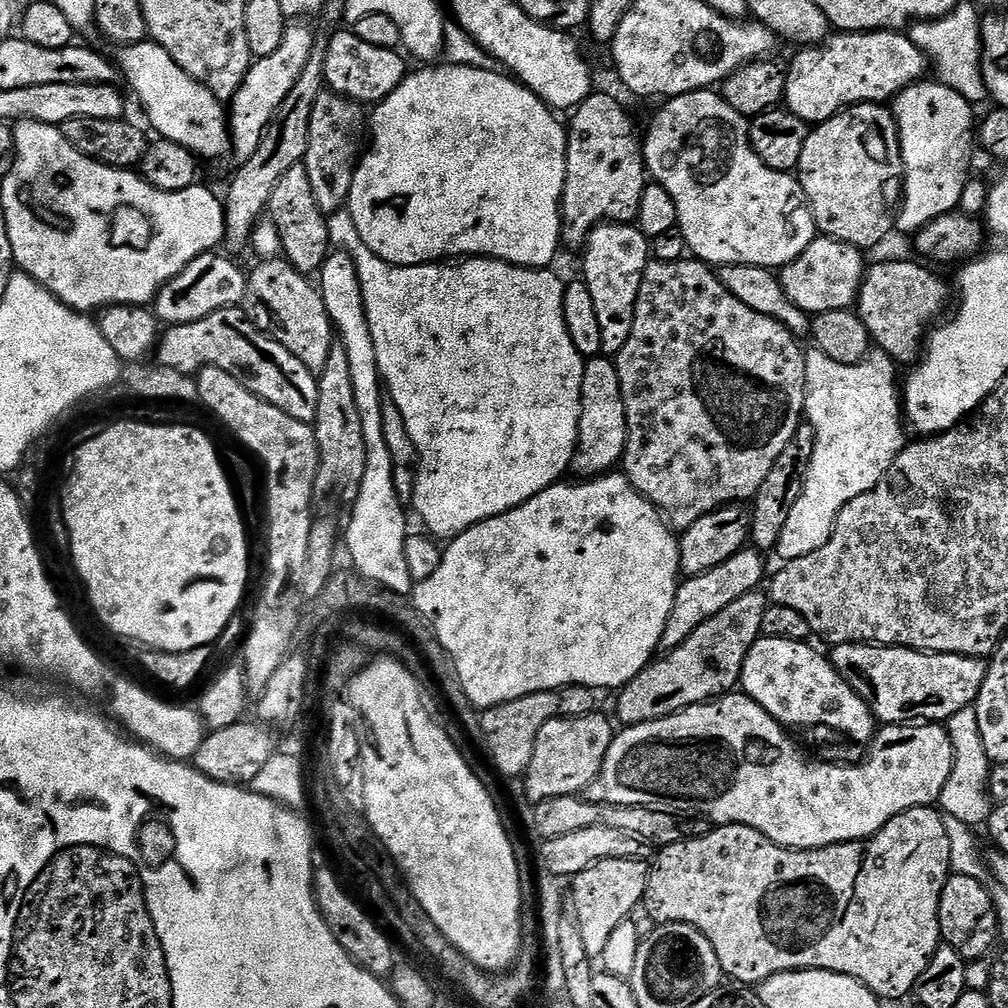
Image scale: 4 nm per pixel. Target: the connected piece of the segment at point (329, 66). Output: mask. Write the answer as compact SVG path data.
M355 31L336 32L327 37L327 42L328 49L324 51L325 85L338 95L361 105L375 106L385 100L410 71L409 65L404 65L405 57L397 49L370 46L370 42L362 42Z

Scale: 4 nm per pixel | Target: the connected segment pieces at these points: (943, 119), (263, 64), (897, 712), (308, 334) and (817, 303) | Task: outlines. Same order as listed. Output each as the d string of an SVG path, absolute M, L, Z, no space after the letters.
M931 79L908 85L890 104L904 159L902 203L894 225L897 233L915 234L934 218L957 211L972 168L972 144L974 148L974 133L978 128L977 117L972 117L974 106L958 90L950 90L950 86Z
M289 23L284 29L278 50L274 50L274 54L266 54L253 59L252 67L248 69L242 86L238 86L234 98L227 105L226 119L230 133L230 156L231 159L236 159L236 162L249 160L258 150L268 123L274 118L278 106L282 106L286 94L290 94L294 82L298 82L298 74L302 74L306 62L310 60L312 47L316 44L318 36L317 33L312 33L312 28L308 24L311 23Z
M837 644L831 649L830 663L836 673L868 704L872 715L881 725L946 722L958 710L971 708L982 690L987 663L975 656L918 652L915 648L894 648L874 644Z
M264 258L259 263L260 265L253 272L249 271L246 276L248 289L244 292L242 301L244 315L261 332L267 332L272 336L274 342L286 346L286 350L290 350L290 354L294 354L294 358L298 358L298 362L302 362L313 374L320 373L326 366L326 358L330 356L334 343L334 329L326 314L326 306L320 297L319 287L284 258Z
M817 238L794 258L785 268L779 269L780 285L786 290L786 298L798 306L798 310L817 316L830 310L851 309L860 294L866 263L861 249L831 238Z

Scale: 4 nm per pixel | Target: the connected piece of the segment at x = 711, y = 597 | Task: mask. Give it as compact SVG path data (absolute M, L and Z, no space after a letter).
M741 550L738 554L726 558L722 566L714 566L714 570L706 570L697 576L687 577L677 587L676 601L664 627L663 647L665 649L677 648L691 632L698 630L698 626L702 626L702 622L714 618L718 610L742 598L742 594L757 591L761 587L760 579L764 576L763 559L765 560L765 557L759 551Z

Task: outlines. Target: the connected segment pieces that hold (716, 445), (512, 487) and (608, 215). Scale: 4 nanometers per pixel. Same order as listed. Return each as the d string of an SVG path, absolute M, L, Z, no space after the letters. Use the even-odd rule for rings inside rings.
M695 258L676 261L653 259L648 263L642 278L642 286L638 290L638 302L634 310L634 326L630 330L630 338L626 338L626 346L622 346L622 350L614 357L628 427L622 474L632 487L640 491L661 512L663 519L673 529L689 528L698 518L702 518L702 514L713 512L723 504L748 502L755 497L766 474L770 474L774 462L778 460L782 450L786 450L790 438L794 438L802 423L806 352L805 349L800 349L800 344L801 341L793 336L790 330L786 330L786 326L782 326L774 318L766 318L766 314L758 314L758 310L750 310L746 302L738 302L738 298L734 298L734 294L730 294L730 290L722 286L719 275L709 265Z
M347 207L339 208L327 219L329 245L335 246L339 251L348 252L358 270L366 322L370 322L370 338L374 338L374 354L378 358L380 378L386 389L387 399L392 400L394 406L398 406L398 411L402 413L402 422L406 422L410 442L414 442L416 447L416 485L410 504L411 507L416 507L421 522L429 528L425 529L437 541L451 542L475 524L481 524L498 514L506 514L522 506L551 484L557 483L563 477L560 475L571 469L572 455L576 453L586 363L585 357L580 355L574 342L570 342L570 334L566 330L566 318L562 310L565 281L559 280L548 268L523 268L505 260L491 260L489 256L473 256L459 262L433 262L397 268L396 265L387 264L382 258L378 258L374 250L370 250L370 246L362 242Z
M593 91L592 94L578 105L571 113L572 121L567 121L568 133L568 161L566 162L566 178L564 179L564 199L560 201L560 239L565 245L579 249L587 241L588 236L600 224L630 224L635 221L638 214L638 206L642 206L642 194L646 183L646 169L644 166L644 154L642 151L641 133L636 133L636 124L628 117L628 112L608 92Z

